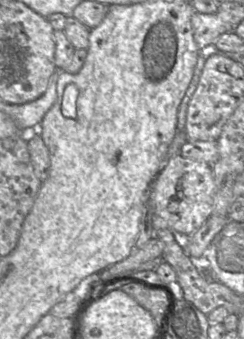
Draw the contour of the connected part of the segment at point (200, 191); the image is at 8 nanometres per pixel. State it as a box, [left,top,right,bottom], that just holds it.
[151,154,215,235]

